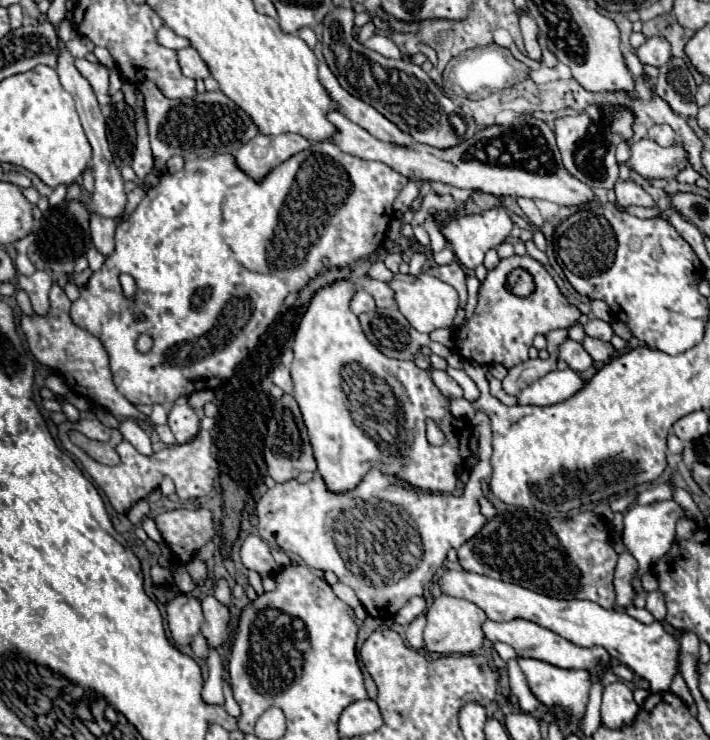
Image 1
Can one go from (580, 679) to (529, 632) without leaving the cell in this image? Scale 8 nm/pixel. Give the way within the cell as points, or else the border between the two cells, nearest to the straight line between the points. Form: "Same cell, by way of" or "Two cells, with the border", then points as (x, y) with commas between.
Two cells, with the border (518, 657), (536, 658), (537, 660), (543, 660), (543, 662), (553, 664), (553, 666), (559, 666), (559, 668), (577, 670), (583, 669), (591, 671)

